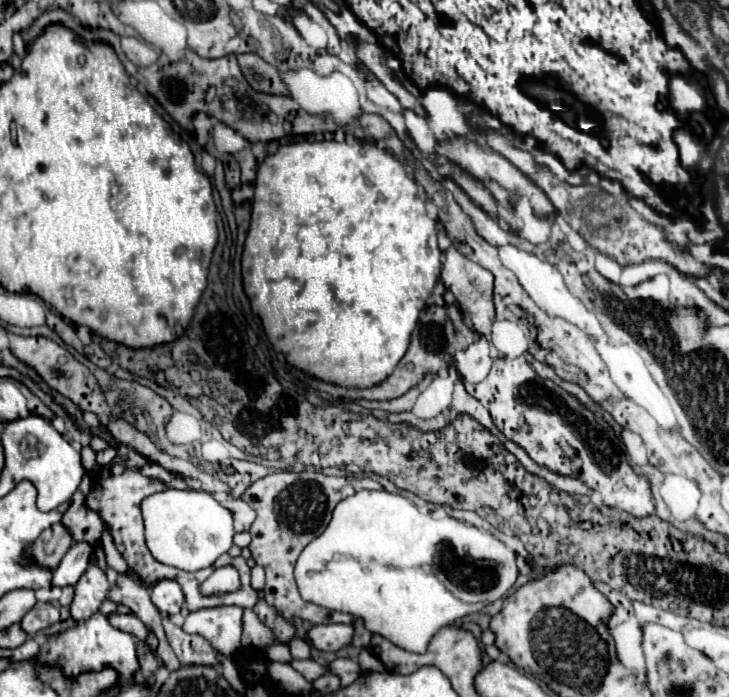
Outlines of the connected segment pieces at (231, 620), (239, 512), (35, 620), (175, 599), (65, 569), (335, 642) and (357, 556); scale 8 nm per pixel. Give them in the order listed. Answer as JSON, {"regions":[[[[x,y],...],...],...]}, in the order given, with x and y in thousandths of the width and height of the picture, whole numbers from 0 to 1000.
{"regions":[[[[296,869],[261,878],[250,898],[258,910],[280,912],[294,933],[318,944],[329,938],[332,912],[332,872]]],[[[313,714],[305,726],[318,735],[324,763],[335,763],[335,760],[340,760],[346,755],[346,746],[351,743],[351,735],[335,717],[329,717],[329,714]]],[[[52,864],[52,867],[30,887],[27,898],[30,898],[30,904],[33,904],[38,912],[44,912],[44,910],[49,910],[49,907],[55,907],[55,904],[77,895],[80,890],[82,890],[80,872],[74,872],[71,867],[63,867],[63,864]]],[[[219,832],[209,844],[209,864],[225,881],[244,881],[252,869],[252,852],[239,832]]],[[[99,780],[96,789],[88,795],[85,806],[74,818],[71,841],[102,841],[110,826],[118,821],[123,809],[123,795],[126,783],[123,780]]],[[[444,895],[431,898],[422,907],[422,918],[431,930],[442,935],[464,935],[475,924],[483,921],[486,912],[486,895]]],[[[494,703],[464,720],[447,760],[414,789],[403,826],[417,861],[450,875],[483,881],[494,887],[510,910],[527,912],[551,933],[582,938],[604,901],[617,898],[658,875],[664,867],[689,858],[705,841],[711,812],[700,786],[647,752],[620,740],[598,743],[593,735],[571,729],[551,709],[529,703]]]]}

